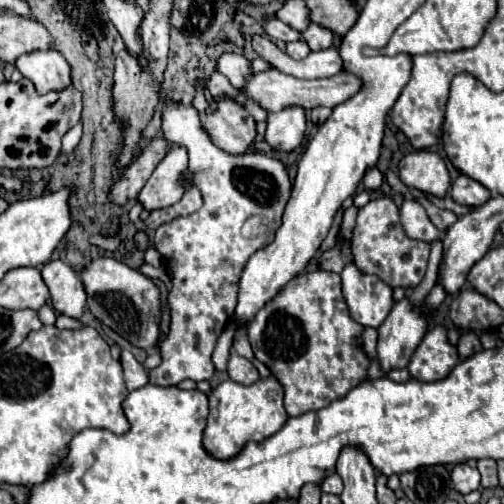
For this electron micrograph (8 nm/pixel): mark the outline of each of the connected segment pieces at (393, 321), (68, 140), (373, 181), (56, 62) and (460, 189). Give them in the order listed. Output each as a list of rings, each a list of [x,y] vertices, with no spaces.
[[[403,298],[393,306],[387,320],[379,326],[377,360],[387,374],[393,368],[407,368],[417,344],[427,332],[427,318]]]
[[[75,124],[61,140],[61,144],[63,144],[61,154],[71,154],[75,150],[75,146],[79,144],[79,140],[81,140],[81,124]]]
[[[369,168],[367,174],[363,176],[363,184],[367,190],[377,190],[383,182],[383,174],[377,170],[377,168]]]
[[[53,48],[45,52],[31,52],[31,54],[19,56],[15,66],[27,80],[33,82],[33,86],[41,94],[71,86],[69,62],[61,52]]]
[[[461,174],[453,186],[451,186],[451,198],[457,202],[457,204],[465,204],[465,206],[481,206],[485,204],[491,194],[485,186],[481,186],[477,180]]]

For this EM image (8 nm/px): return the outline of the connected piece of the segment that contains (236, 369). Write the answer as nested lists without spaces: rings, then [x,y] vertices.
[[[231,352],[231,356],[229,356],[227,372],[229,372],[229,378],[233,382],[239,382],[239,384],[253,384],[253,382],[257,382],[261,378],[257,368],[253,368],[253,364],[249,360],[245,360],[243,356],[239,356],[235,352]]]

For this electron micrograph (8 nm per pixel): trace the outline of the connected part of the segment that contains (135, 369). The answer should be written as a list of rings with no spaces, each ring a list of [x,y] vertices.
[[[123,350],[121,364],[123,364],[123,374],[125,374],[125,384],[129,390],[137,390],[147,384],[147,370],[133,358],[129,350]]]

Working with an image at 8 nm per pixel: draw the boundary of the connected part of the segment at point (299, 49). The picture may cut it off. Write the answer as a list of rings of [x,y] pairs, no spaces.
[[[289,42],[289,44],[287,44],[287,54],[289,54],[291,58],[305,58],[309,52],[311,52],[311,50],[309,50],[307,42]]]

